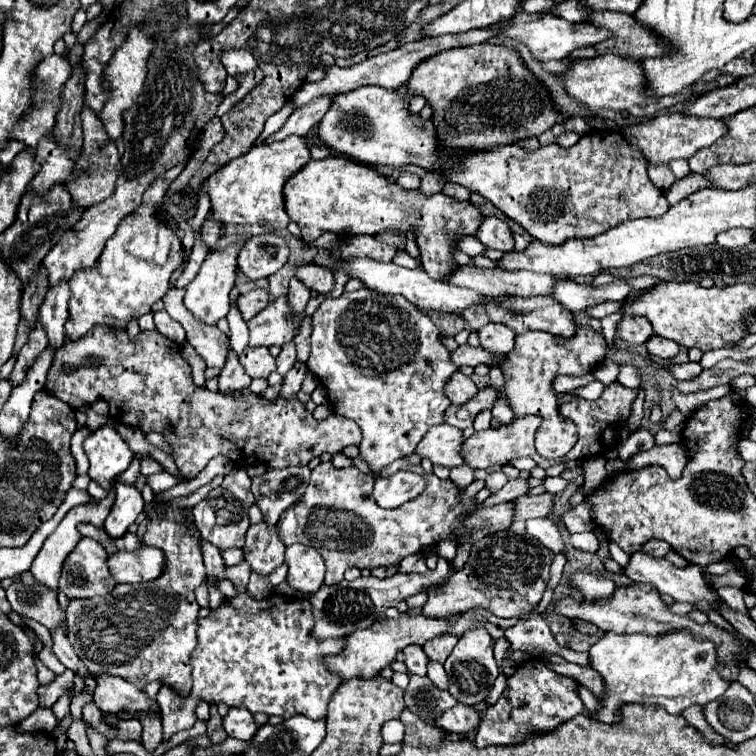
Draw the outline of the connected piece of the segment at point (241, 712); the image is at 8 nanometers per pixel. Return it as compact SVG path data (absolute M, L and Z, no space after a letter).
M229 708L227 716L223 718L223 728L229 736L239 740L251 740L257 732L253 714L247 708Z

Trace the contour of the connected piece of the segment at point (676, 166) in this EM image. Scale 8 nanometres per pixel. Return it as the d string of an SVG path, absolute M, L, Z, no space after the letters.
M673 160L671 164L669 164L669 168L671 168L671 172L675 174L675 178L677 180L683 180L691 170L689 170L689 164L687 164L687 160Z

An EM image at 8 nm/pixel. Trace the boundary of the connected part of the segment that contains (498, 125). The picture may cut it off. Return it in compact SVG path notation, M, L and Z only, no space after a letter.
M475 44L443 50L417 64L405 88L411 96L423 96L433 108L431 120L437 130L437 148L445 160L455 158L455 170L461 168L459 160L465 154L539 136L565 120L553 110L545 88L525 68L519 54L505 46Z

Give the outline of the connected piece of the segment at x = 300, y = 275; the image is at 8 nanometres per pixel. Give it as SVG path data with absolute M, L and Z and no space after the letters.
M301 264L293 270L293 276L297 280L303 280L303 284L307 284L309 290L325 294L333 290L333 272L317 266L317 264Z

